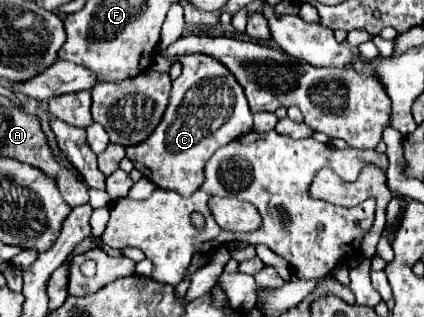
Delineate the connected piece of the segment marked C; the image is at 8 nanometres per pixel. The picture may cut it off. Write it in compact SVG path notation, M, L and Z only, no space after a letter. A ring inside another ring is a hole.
M192 54L180 58L180 62L182 74L172 82L170 102L160 124L144 142L126 148L126 156L156 186L190 196L204 184L204 166L210 156L252 130L252 112L244 90L218 60Z

